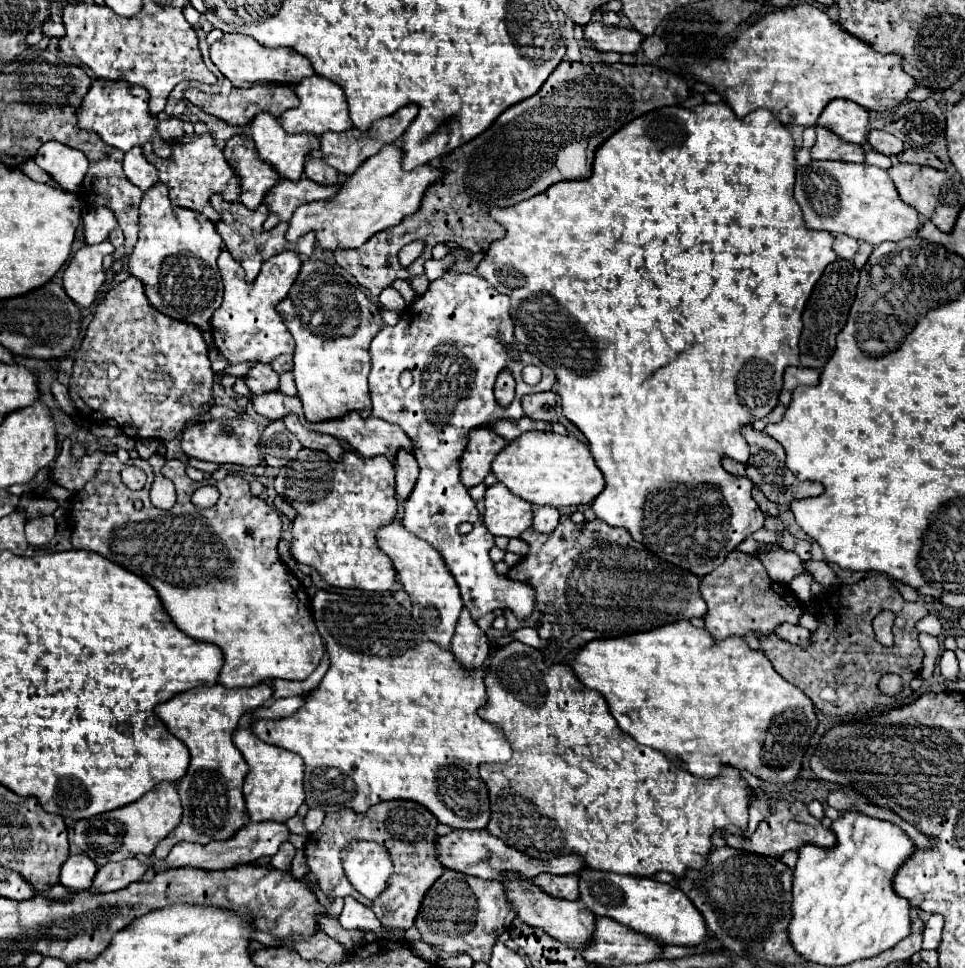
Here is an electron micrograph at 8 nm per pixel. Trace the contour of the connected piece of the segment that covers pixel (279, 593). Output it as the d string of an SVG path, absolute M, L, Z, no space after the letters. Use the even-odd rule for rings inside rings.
M109 453L109 455L101 461L101 465L99 465L95 477L83 487L83 491L77 491L77 493L71 497L71 501L69 501L67 519L69 519L69 525L71 525L71 533L73 533L73 535L71 535L73 547L75 547L75 549L91 549L91 551L95 551L95 553L107 557L109 561L113 561L113 563L117 563L117 565L129 569L131 573L139 575L141 579L145 579L145 581L159 593L165 611L169 613L169 617L173 619L173 623L175 623L183 633L191 635L191 637L197 639L197 641L209 641L209 643L219 645L219 647L223 649L223 655L225 655L225 663L223 663L223 669L221 669L221 675L219 675L221 685L225 685L225 687L229 687L229 689L239 689L239 687L253 687L253 685L259 685L259 683L263 683L263 681L267 681L267 679L287 679L287 681L303 681L303 679L307 679L307 677L317 669L319 661L321 661L321 657L323 657L323 653L325 653L325 647L323 647L321 635L317 633L315 621L313 621L313 617L311 617L311 601L309 601L309 597L307 597L305 587L301 585L301 581L299 581L299 579L281 563L281 559L279 559L279 553L277 553L277 543L279 543L279 537L281 537L281 517L279 517L279 513L277 513L273 507L269 507L263 499L255 497L255 495L251 493L251 489L249 489L249 483L247 483L243 477L227 475L227 477L221 479L221 481L203 479L203 481L199 483L199 481L193 481L193 479L185 473L185 463L179 461L179 459L167 461L167 463L163 465L163 469L161 469L161 473L163 473L165 477L169 477L169 479L175 483L175 487L177 487L177 503L175 503L175 507L169 509L169 511L161 511L161 509L153 507L153 503L149 501L149 489L151 489L151 483L153 483L153 469L151 469L149 461L145 461L145 459L129 459L125 465L135 465L135 467L139 467L139 469L145 471L145 475L147 475L145 487L143 487L141 491L131 491L127 485L123 485L123 481L121 481L123 463L117 459L117 455ZM201 485L215 485L215 487L219 489L219 493L221 493L219 503L215 503L211 509L205 509L205 511L197 509L197 507L191 503L191 495L193 495L195 489L201 487ZM135 499L141 499L141 501L145 503L145 507L143 507L141 511L135 511L135 509L133 509L133 501L135 501Z

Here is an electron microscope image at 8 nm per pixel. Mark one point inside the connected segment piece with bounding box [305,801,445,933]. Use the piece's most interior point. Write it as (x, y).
(408, 832)

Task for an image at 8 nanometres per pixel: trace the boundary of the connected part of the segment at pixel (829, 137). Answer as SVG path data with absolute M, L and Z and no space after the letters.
M817 129L817 143L811 147L813 159L835 159L835 161L851 161L863 163L865 149L863 145L847 143L841 137L835 137L829 129Z

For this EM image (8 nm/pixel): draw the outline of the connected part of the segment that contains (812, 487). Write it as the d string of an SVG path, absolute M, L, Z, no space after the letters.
M751 425L747 429L743 429L743 437L747 439L749 447L751 447L751 465L741 465L737 461L731 461L731 459L723 459L723 467L731 473L731 475L739 475L739 477L747 477L753 481L753 485L757 485L761 489L761 493L777 503L779 507L787 507L791 505L795 499L805 499L805 497L819 497L823 495L823 485L819 483L803 483L799 479L795 479L795 475L787 469L785 465L785 451L783 447L771 439L767 433L761 433L761 431L755 431Z

